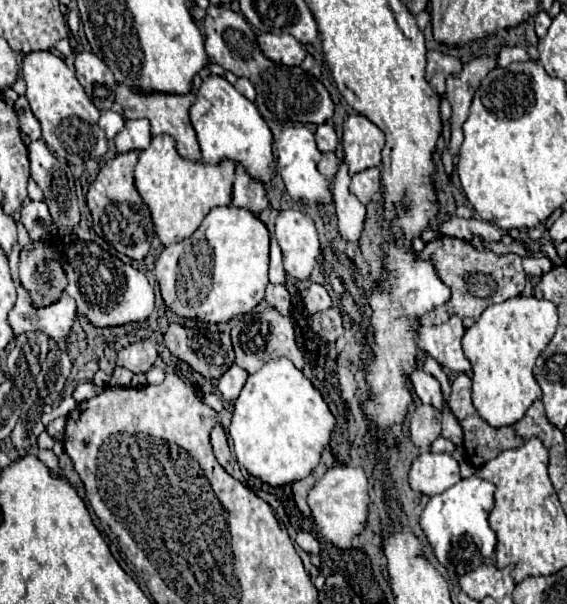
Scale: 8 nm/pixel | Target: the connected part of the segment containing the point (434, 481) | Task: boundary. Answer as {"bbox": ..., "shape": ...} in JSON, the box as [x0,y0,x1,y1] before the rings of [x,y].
{"bbox":[408,452,460,496],"shape":[[[426,452],[412,460],[408,472],[408,484],[412,490],[422,492],[426,496],[440,494],[460,482],[458,462],[450,454],[434,454]]]}

